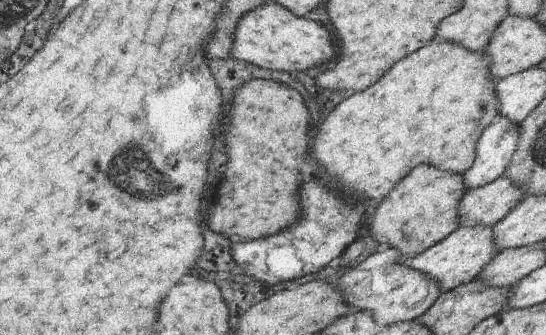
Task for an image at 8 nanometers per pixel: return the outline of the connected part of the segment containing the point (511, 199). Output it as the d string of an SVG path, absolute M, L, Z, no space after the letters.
M506 175L481 187L467 189L460 204L461 226L493 227L524 197L526 197L525 190Z

